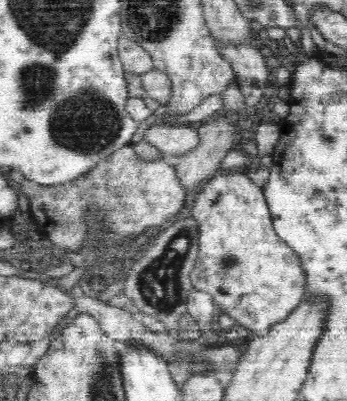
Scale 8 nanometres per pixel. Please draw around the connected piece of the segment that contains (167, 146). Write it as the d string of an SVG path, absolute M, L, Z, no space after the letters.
M153 123L142 136L142 140L155 144L167 157L171 158L191 151L199 141L198 130L186 124Z

